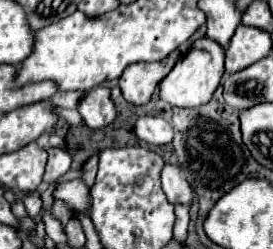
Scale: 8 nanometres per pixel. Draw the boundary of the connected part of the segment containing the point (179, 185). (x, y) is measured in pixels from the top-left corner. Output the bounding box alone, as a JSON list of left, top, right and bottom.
[160,163,194,205]

